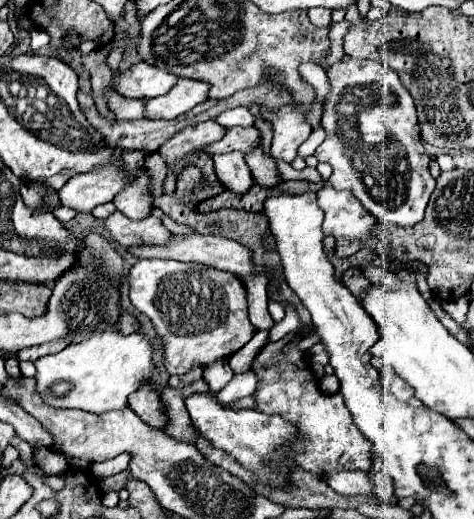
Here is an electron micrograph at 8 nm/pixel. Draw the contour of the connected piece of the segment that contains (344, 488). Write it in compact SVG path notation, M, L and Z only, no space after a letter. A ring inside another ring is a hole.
M343 470L343 472L329 474L324 479L337 494L343 494L343 496L372 494L373 486L368 473L362 471Z

